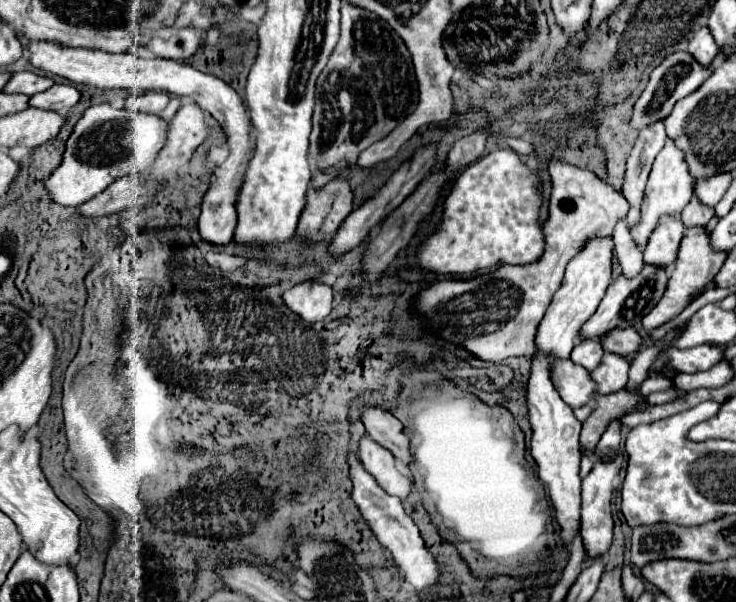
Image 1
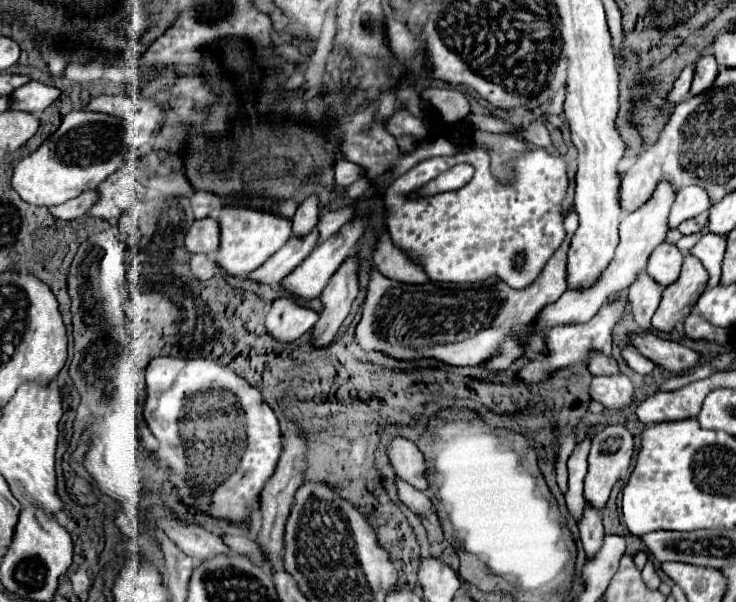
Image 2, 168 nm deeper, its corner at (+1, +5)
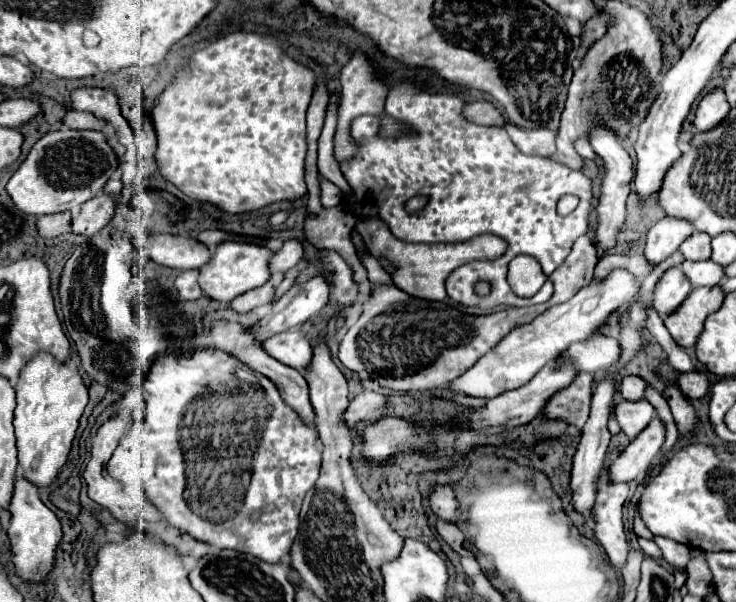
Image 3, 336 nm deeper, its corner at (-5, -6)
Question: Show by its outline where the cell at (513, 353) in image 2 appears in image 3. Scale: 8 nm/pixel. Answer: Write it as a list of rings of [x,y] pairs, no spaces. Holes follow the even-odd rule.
[[[623,268],[611,272],[611,276],[605,282],[591,282],[569,302],[557,304],[533,322],[509,332],[491,352],[481,356],[463,376],[459,376],[459,380],[453,380],[447,386],[447,390],[475,398],[493,398],[501,392],[527,384],[535,376],[535,372],[539,372],[539,368],[551,364],[573,342],[587,340],[589,336],[593,336],[599,324],[607,322],[611,312],[615,312],[617,308],[627,308],[627,304],[635,298],[637,290],[639,286],[635,282],[635,276]]]

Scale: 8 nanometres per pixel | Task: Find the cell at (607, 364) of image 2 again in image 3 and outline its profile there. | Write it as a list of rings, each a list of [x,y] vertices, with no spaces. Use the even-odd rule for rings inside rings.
[[[625,376],[621,380],[621,396],[625,400],[643,400],[647,390],[647,382],[637,376]]]

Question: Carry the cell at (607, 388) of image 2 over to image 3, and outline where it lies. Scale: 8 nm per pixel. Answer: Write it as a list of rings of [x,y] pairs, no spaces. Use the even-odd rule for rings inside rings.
[[[621,400],[615,408],[615,414],[621,430],[629,436],[629,440],[635,440],[635,436],[651,422],[655,408],[647,400],[639,400],[639,402]]]

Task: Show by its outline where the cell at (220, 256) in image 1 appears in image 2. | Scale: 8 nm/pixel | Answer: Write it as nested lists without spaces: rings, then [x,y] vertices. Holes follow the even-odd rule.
[[[193,255],[193,259],[191,259],[191,271],[199,279],[209,279],[209,277],[215,275],[217,263],[213,259],[209,259],[207,255]]]

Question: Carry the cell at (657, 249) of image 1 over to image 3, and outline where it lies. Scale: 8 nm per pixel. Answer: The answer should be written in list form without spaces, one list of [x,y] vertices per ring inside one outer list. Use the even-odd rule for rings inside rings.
[[[669,268],[663,272],[659,286],[655,288],[655,298],[653,298],[653,308],[659,312],[661,318],[673,314],[683,300],[691,294],[691,284],[683,276],[681,268]]]

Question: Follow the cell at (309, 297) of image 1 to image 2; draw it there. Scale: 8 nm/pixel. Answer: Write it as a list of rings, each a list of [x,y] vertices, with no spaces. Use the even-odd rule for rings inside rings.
[[[279,297],[267,309],[265,327],[271,337],[287,343],[309,331],[315,325],[317,317],[317,311],[295,303],[291,297]]]

